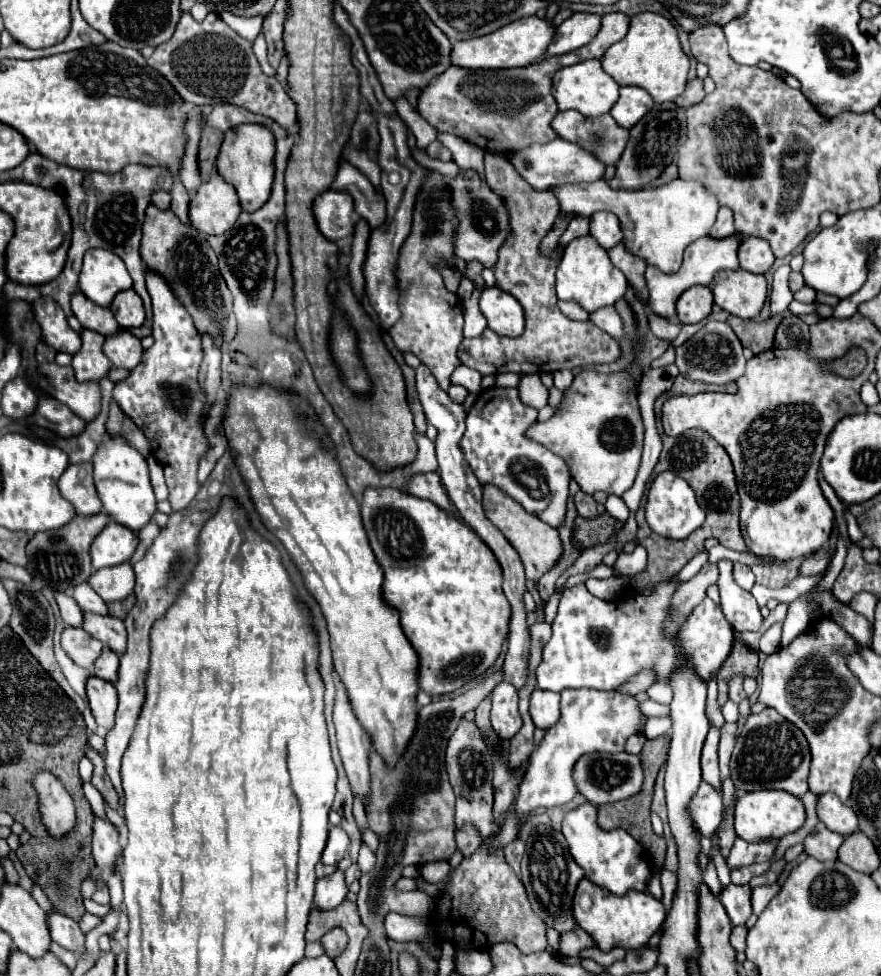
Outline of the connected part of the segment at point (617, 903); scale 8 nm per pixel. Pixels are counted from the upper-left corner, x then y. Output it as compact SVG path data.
M584 877L572 899L572 917L576 925L594 939L594 945L600 951L610 951L614 947L636 949L646 945L664 923L664 907L650 893L628 891L626 895L614 895L598 885L592 885L592 881Z

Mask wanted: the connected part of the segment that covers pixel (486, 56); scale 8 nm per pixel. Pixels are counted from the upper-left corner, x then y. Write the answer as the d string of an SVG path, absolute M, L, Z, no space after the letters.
M536 15L518 19L514 23L504 25L502 29L488 33L484 37L474 37L466 41L456 41L452 45L450 61L456 67L464 69L512 69L512 67L526 67L532 65L540 55L544 55L544 49L550 45L554 27L548 19L538 19Z

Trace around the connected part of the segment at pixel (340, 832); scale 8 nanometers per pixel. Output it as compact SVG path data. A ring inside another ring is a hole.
M330 827L328 843L322 853L322 863L336 867L348 853L348 845L350 845L350 839L348 839L346 831L342 827Z

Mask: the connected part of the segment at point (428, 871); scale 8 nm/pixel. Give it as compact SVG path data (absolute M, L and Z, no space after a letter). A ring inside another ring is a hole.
M434 861L421 867L421 877L430 884L436 884L445 879L450 872L448 861Z

